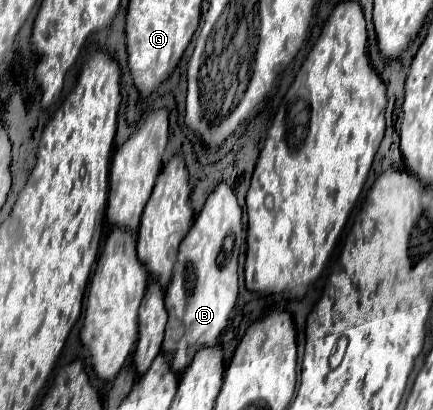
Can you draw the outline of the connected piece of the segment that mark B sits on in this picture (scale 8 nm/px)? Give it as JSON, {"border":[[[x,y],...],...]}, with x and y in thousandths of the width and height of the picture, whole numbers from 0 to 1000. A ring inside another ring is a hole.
{"border":[[[506,446],[478,480],[446,554],[413,602],[409,646],[381,715],[381,749],[390,783],[381,802],[376,851],[400,861],[395,895],[418,910],[446,876],[450,856],[473,841],[497,841],[529,783],[529,763],[547,734],[547,627],[561,588],[557,505],[529,451]],[[520,583],[533,583],[524,617],[515,617]]]}

